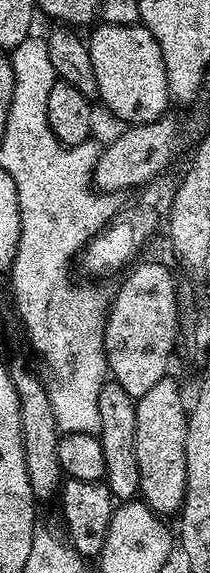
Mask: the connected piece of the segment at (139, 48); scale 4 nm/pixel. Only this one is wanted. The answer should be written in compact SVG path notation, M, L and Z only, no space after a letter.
M99 23L91 36L88 36L90 57L92 58L92 71L96 74L98 87L97 99L106 103L106 108L118 120L123 120L123 125L147 124L153 120L163 119L166 104L171 103L168 90L168 78L164 70L164 54L156 42L156 38L143 28L141 23L132 26L112 26Z

